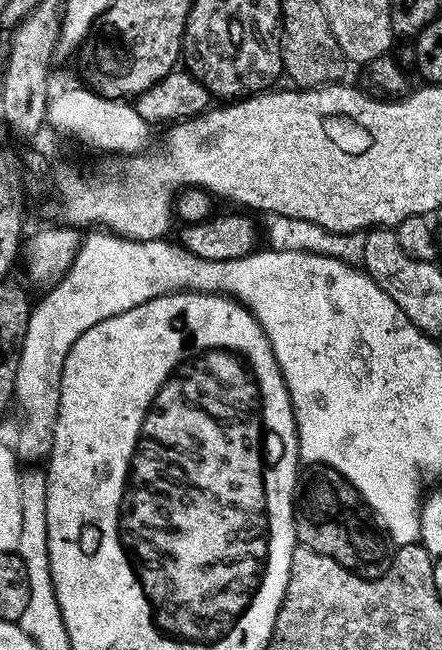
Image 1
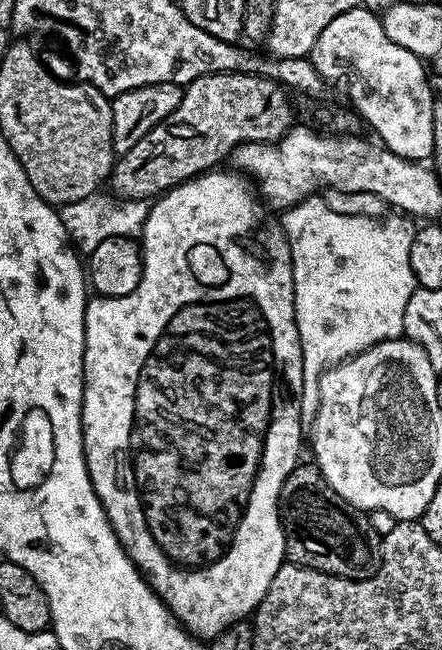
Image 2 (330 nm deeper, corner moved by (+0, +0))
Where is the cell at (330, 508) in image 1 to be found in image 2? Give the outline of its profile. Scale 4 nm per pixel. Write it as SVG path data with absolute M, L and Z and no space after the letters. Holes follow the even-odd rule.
M297 463L296 468L282 482L280 491L280 524L284 527L284 550L289 561L302 564L331 576L347 580L365 580L375 574L382 563L382 537L374 530L371 519L346 498L338 495L326 482L315 463Z

